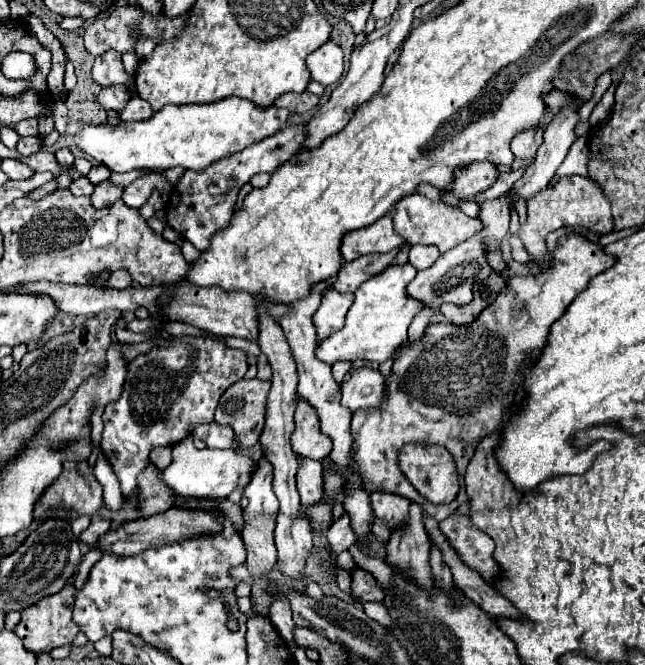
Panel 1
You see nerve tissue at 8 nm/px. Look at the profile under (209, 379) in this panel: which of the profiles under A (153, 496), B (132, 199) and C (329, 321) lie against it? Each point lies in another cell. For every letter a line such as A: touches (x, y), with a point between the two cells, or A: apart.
A: touches (138, 476)
B: apart
C: apart

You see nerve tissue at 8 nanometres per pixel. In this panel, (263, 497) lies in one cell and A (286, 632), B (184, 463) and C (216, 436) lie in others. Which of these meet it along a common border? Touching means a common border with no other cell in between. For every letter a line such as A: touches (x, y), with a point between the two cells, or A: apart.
A: touches (269, 607)
B: touches (251, 475)
C: apart

